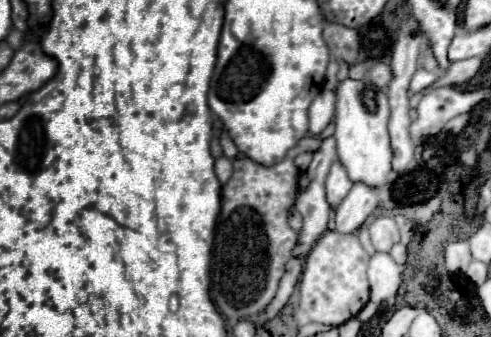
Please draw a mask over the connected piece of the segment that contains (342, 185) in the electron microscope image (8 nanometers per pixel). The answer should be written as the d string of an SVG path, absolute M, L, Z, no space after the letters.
M338 162L332 164L332 168L330 168L328 176L326 176L324 188L326 188L326 200L328 200L330 208L336 210L338 204L346 198L346 194L348 194L350 188L352 188L352 182L350 182L350 178L346 176L346 170L342 168L342 164L338 164Z

